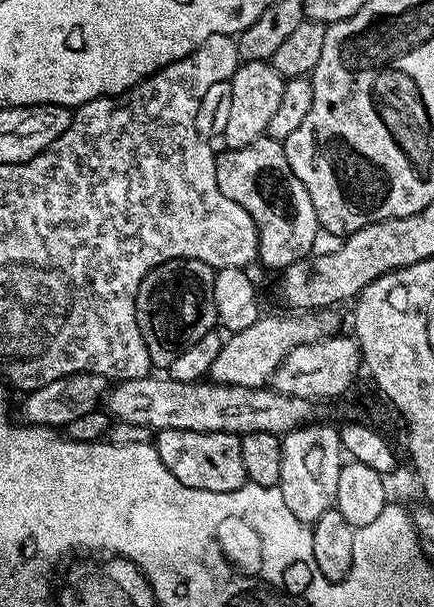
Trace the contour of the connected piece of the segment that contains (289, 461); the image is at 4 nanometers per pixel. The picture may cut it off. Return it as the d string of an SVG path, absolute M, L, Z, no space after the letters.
M319 422L292 426L292 431L282 436L278 488L281 497L285 497L285 506L300 517L314 517L336 506L338 481L345 464L343 447L339 444L339 427L326 427Z

